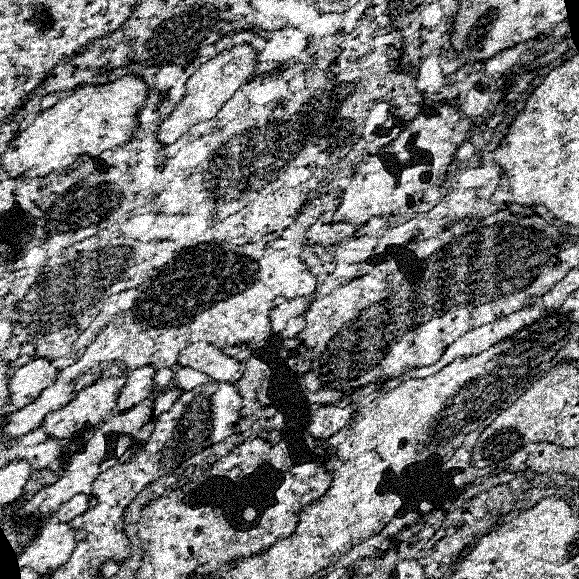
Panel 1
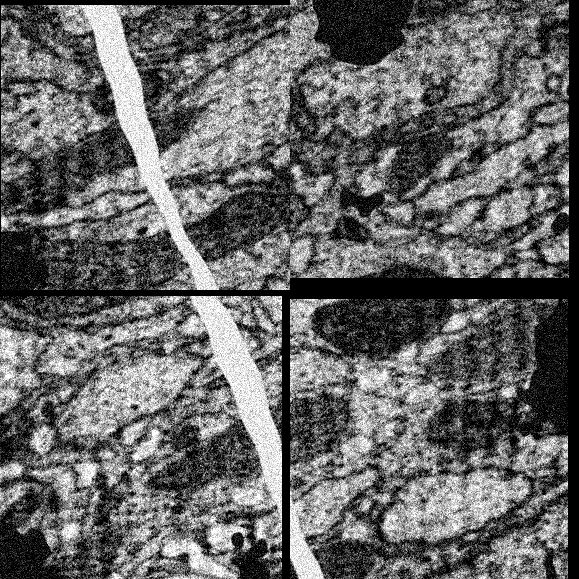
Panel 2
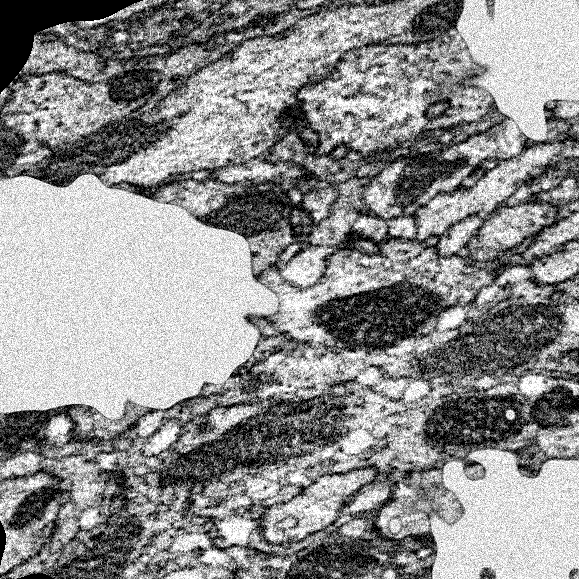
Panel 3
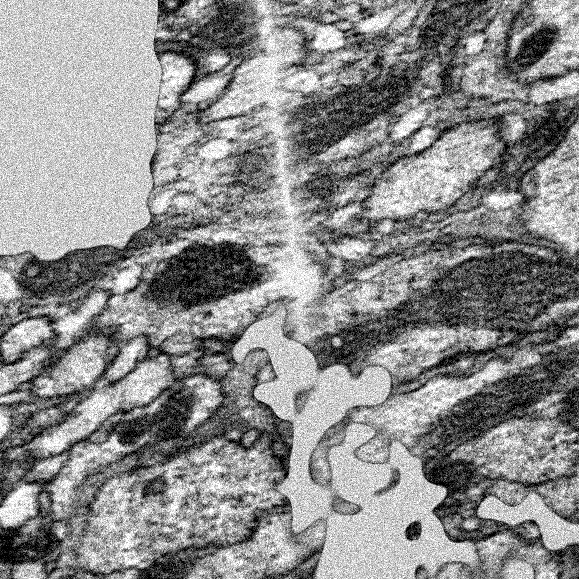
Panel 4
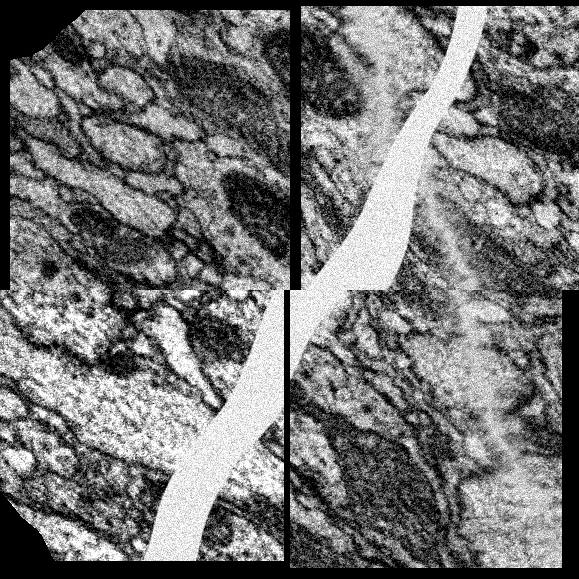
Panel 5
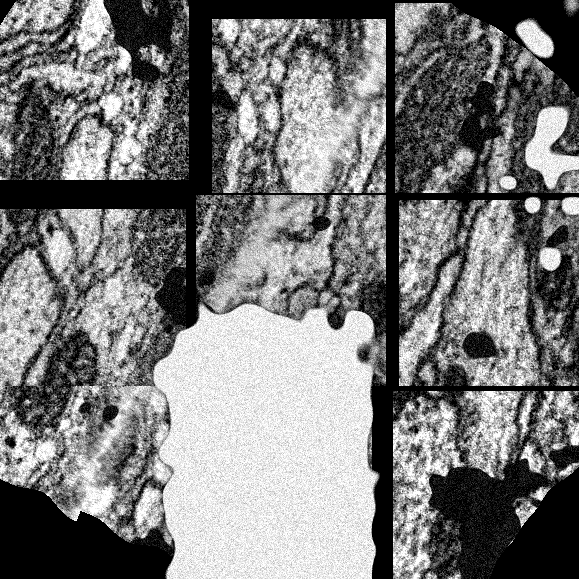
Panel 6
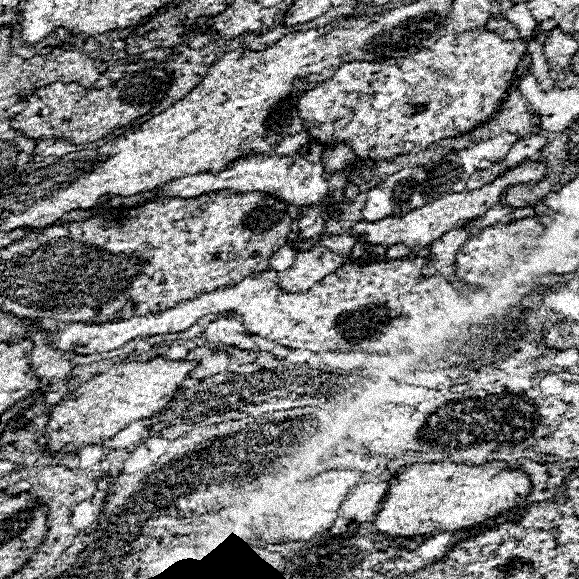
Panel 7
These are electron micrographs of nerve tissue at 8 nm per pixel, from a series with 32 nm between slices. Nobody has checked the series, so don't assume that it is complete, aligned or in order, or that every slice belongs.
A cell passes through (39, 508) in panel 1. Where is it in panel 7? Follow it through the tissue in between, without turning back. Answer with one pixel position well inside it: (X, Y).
(420, 228)

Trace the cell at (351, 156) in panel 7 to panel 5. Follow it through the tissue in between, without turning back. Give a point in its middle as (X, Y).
(122, 300)

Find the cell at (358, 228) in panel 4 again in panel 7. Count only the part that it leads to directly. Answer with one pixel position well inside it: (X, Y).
(211, 362)

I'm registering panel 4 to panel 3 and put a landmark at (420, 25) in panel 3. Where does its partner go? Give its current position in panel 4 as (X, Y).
(176, 569)

